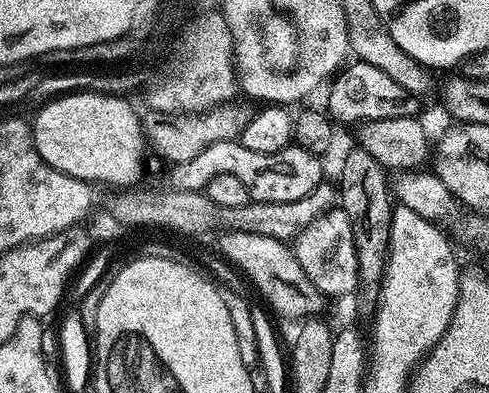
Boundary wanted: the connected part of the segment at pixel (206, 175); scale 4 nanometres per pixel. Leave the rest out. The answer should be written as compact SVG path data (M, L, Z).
M227 140L208 144L204 152L192 156L192 160L175 165L170 174L171 190L205 191L208 180L215 176L236 176L248 188L251 199L255 202L291 202L300 200L300 196L308 196L316 184L324 180L322 166L317 157L305 147L291 144L280 152L251 152L244 148L241 141Z

